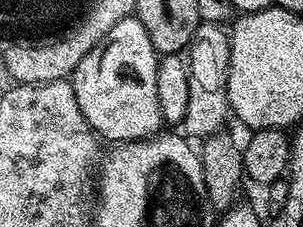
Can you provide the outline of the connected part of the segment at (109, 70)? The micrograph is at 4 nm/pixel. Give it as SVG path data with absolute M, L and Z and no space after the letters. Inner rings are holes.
M135 17L118 21L114 29L100 46L90 49L86 57L78 63L70 76L74 89L74 97L78 97L78 109L82 109L82 117L92 126L101 140L112 139L113 144L133 143L139 139L151 139L161 130L160 106L158 105L158 52L150 45L150 33L146 33L146 25Z

